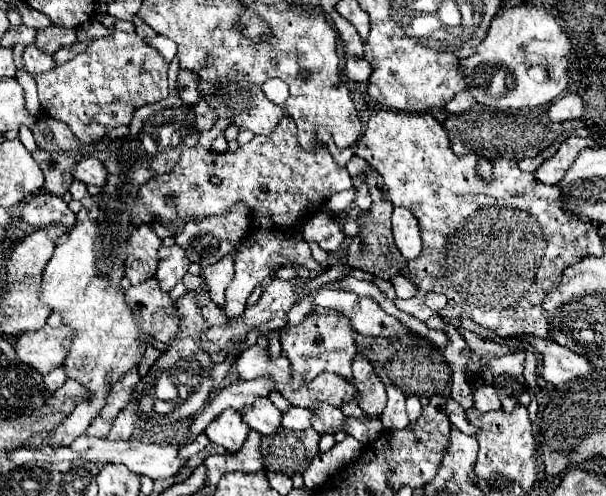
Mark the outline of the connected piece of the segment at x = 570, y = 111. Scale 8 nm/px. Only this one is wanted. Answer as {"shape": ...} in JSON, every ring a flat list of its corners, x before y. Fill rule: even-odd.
{"shape":[[569,93,561,99,557,99,555,103,551,103,551,107,547,109,547,117,551,121,569,121,569,119,579,119,583,115,585,107,579,95]]}

